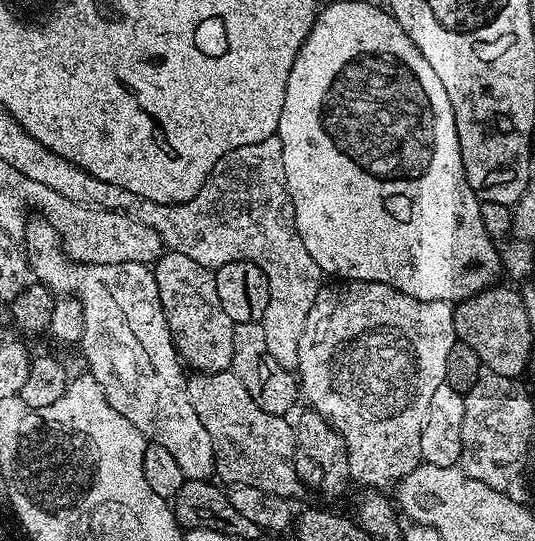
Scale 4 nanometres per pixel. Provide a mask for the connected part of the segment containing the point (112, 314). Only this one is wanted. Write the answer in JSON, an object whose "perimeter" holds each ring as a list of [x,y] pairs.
{"perimeter":[[[46,223],[28,224],[25,230],[25,256],[30,272],[33,274],[34,280],[42,285],[46,285],[48,289],[55,295],[73,295],[74,300],[81,303],[83,308],[83,333],[77,342],[78,348],[83,348],[83,357],[87,360],[89,375],[101,387],[101,391],[105,395],[105,399],[109,403],[109,407],[113,407],[113,411],[117,411],[117,415],[125,415],[125,419],[129,419],[129,423],[133,423],[133,427],[137,427],[147,438],[148,442],[165,447],[165,451],[169,451],[169,455],[173,455],[173,459],[177,459],[177,467],[181,467],[184,478],[188,481],[206,481],[215,472],[215,456],[213,455],[213,443],[209,439],[209,431],[205,431],[205,427],[201,423],[201,419],[197,419],[197,411],[193,411],[193,403],[189,403],[189,395],[185,384],[185,369],[179,360],[178,353],[175,352],[175,345],[171,341],[171,332],[165,323],[163,308],[161,307],[161,299],[157,291],[157,279],[155,278],[155,270],[152,266],[142,265],[141,263],[113,263],[112,265],[84,265],[82,263],[68,263],[65,260],[65,249],[59,240],[59,232],[52,225]]]}

